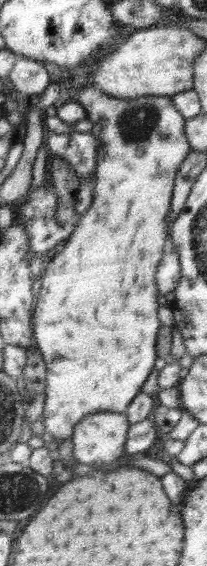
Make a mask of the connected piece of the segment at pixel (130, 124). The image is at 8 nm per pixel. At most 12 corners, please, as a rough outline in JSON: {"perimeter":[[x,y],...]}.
{"perimeter":[[172,96],[74,97],[90,208],[40,279],[45,431],[125,413],[187,154]]}

